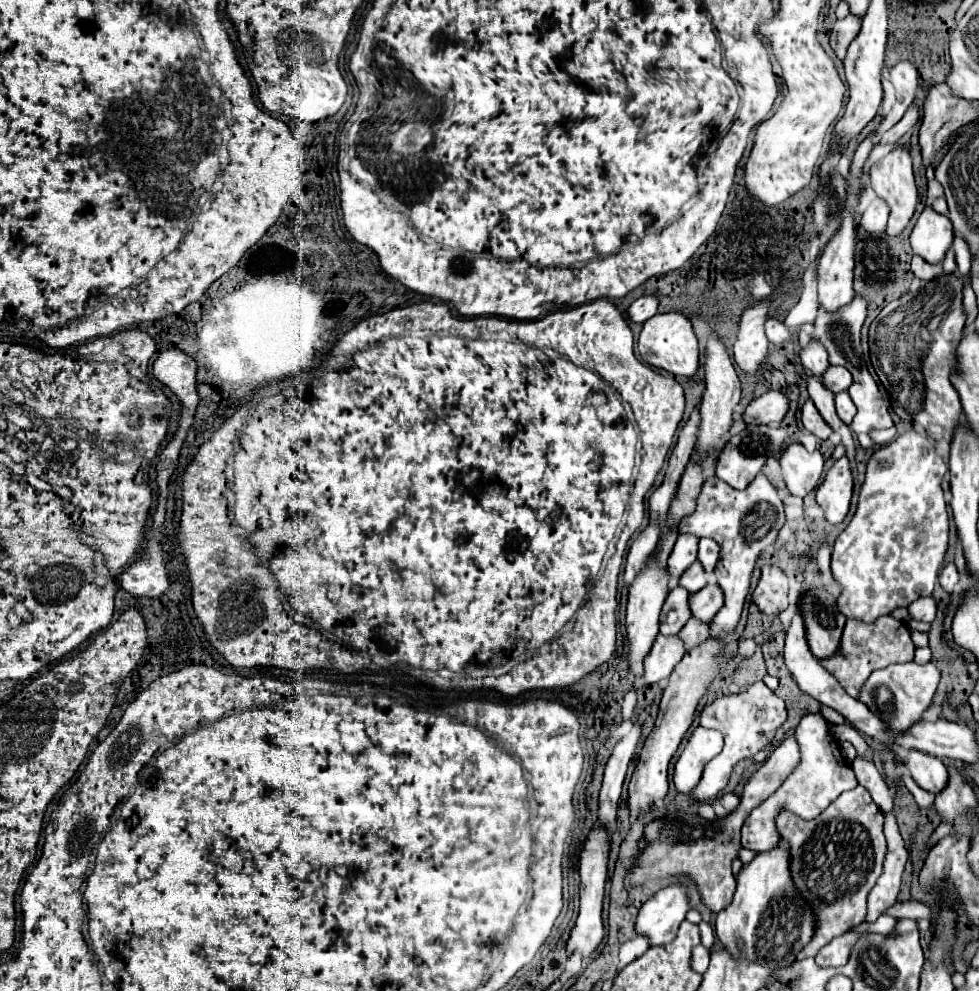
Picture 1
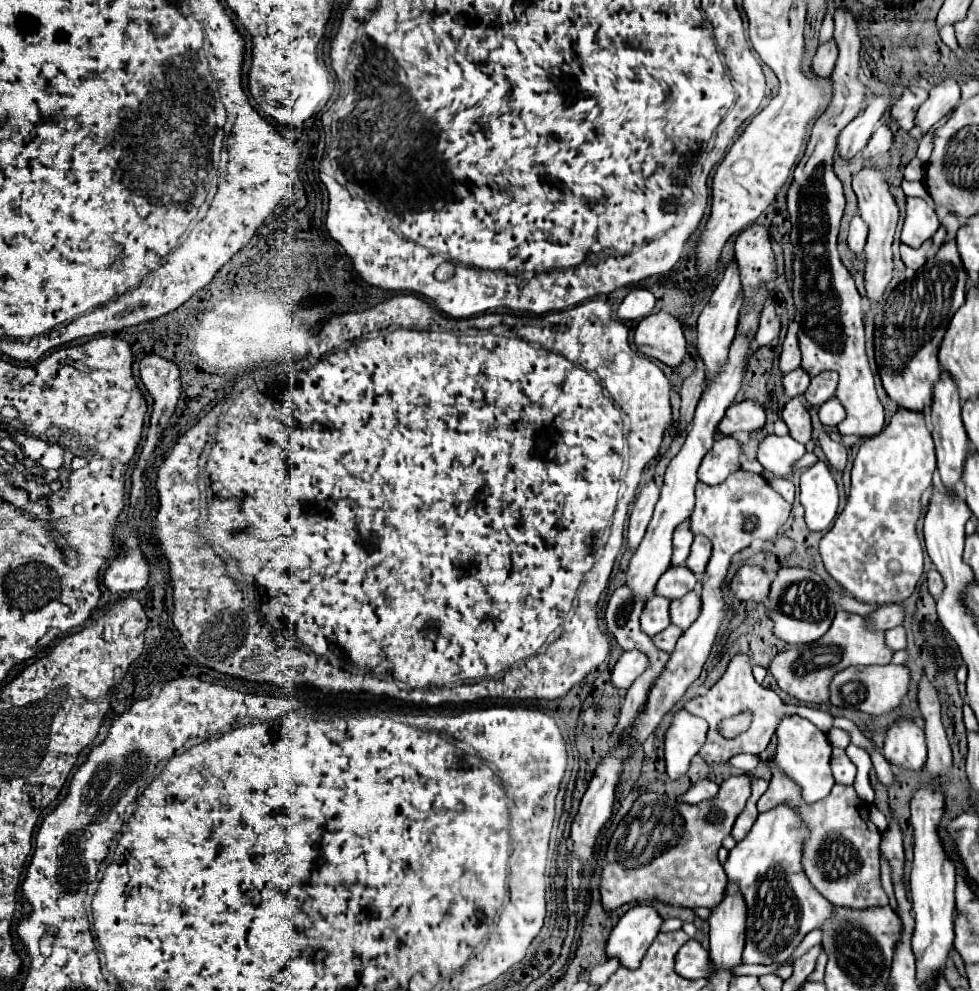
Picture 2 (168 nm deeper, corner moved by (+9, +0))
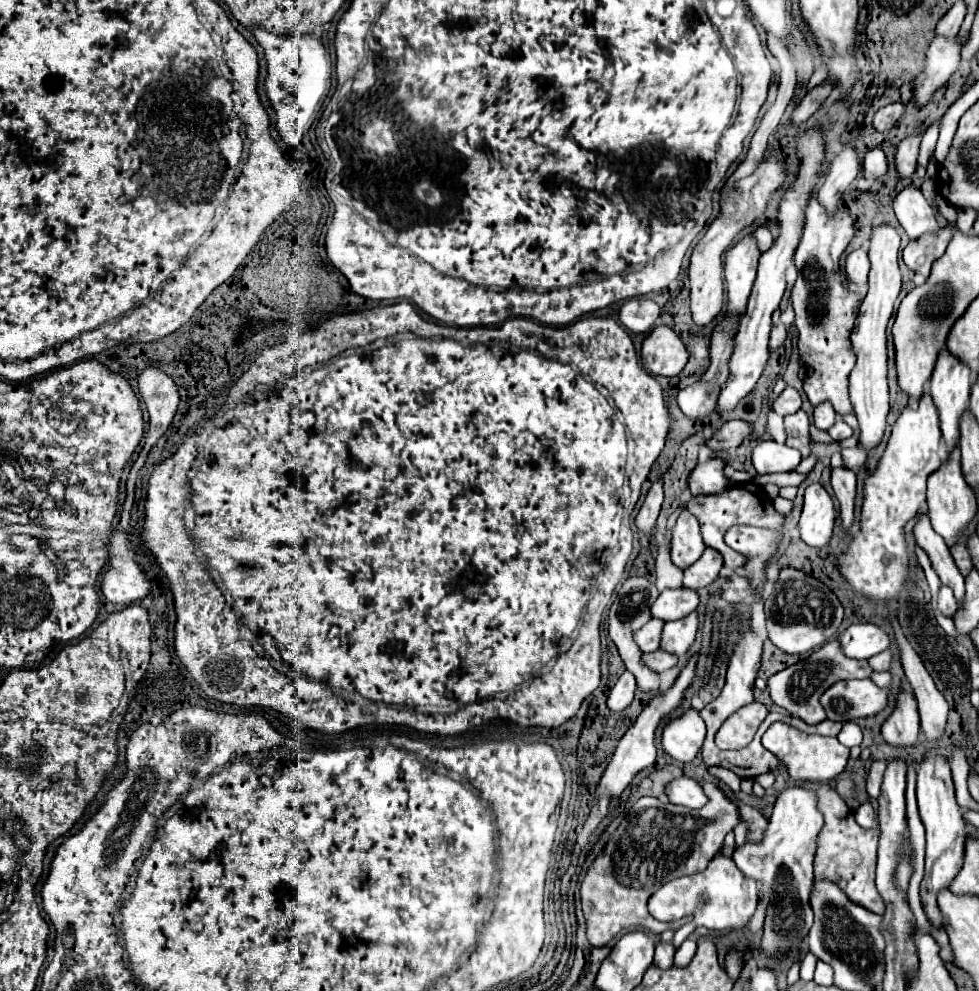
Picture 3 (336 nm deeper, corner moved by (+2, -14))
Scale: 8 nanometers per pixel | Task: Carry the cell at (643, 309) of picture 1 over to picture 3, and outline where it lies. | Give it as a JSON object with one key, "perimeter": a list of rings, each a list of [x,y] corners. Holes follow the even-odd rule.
{"perimeter":[[[628,299],[620,307],[620,323],[632,333],[646,333],[654,327],[660,307],[650,299]]]}

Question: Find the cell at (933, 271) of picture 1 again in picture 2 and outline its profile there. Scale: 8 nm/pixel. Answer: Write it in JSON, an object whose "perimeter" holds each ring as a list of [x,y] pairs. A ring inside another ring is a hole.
{"perimeter":[[[927,241],[921,249],[911,249],[907,245],[901,245],[901,259],[903,259],[905,267],[919,269],[921,265],[925,265],[929,255],[931,255],[931,241]]]}

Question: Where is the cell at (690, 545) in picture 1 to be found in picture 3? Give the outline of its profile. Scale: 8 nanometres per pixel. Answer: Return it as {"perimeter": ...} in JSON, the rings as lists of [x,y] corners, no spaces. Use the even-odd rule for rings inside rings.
{"perimeter":[[[682,509],[676,519],[676,525],[672,527],[672,539],[670,539],[672,563],[680,569],[686,569],[690,567],[690,563],[700,559],[704,549],[706,545],[702,543],[698,519],[688,509]]]}

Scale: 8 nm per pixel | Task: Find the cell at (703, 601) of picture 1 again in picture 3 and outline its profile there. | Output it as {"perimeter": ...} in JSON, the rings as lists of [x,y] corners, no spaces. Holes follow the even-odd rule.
{"perimeter":[[[696,611],[690,613],[688,617],[684,617],[684,619],[664,623],[660,649],[680,657],[692,645],[694,637],[696,637],[696,631],[698,631],[698,615],[696,615]]]}

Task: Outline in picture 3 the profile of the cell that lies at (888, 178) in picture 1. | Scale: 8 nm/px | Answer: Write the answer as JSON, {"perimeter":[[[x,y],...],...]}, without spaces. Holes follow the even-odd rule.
{"perimeter":[[[878,223],[872,231],[870,239],[870,275],[868,275],[868,295],[864,297],[858,319],[856,319],[856,329],[850,335],[850,343],[856,355],[856,365],[850,373],[848,379],[848,389],[850,389],[850,401],[854,407],[854,415],[860,425],[860,439],[858,445],[866,449],[868,453],[874,453],[876,447],[882,441],[884,429],[886,429],[886,415],[888,415],[888,383],[886,383],[886,371],[888,371],[888,351],[886,351],[886,327],[894,311],[894,301],[900,293],[902,285],[902,275],[898,269],[898,249],[900,249],[900,235],[896,233],[894,227]]]}

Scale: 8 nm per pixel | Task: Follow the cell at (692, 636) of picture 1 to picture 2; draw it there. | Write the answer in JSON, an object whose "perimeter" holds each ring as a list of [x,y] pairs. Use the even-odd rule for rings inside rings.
{"perimeter":[[[669,625],[665,631],[661,631],[659,635],[653,637],[653,643],[655,643],[659,649],[663,649],[663,651],[673,653],[675,643],[677,643],[677,639],[679,639],[681,635],[683,635],[683,629],[679,629],[677,625]]]}

